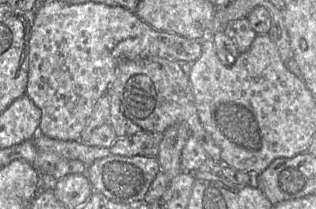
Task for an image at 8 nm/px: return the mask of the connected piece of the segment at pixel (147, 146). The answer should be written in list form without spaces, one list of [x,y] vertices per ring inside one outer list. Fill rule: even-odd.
[[[139,132],[120,137],[109,148],[111,155],[157,157],[163,133]]]

